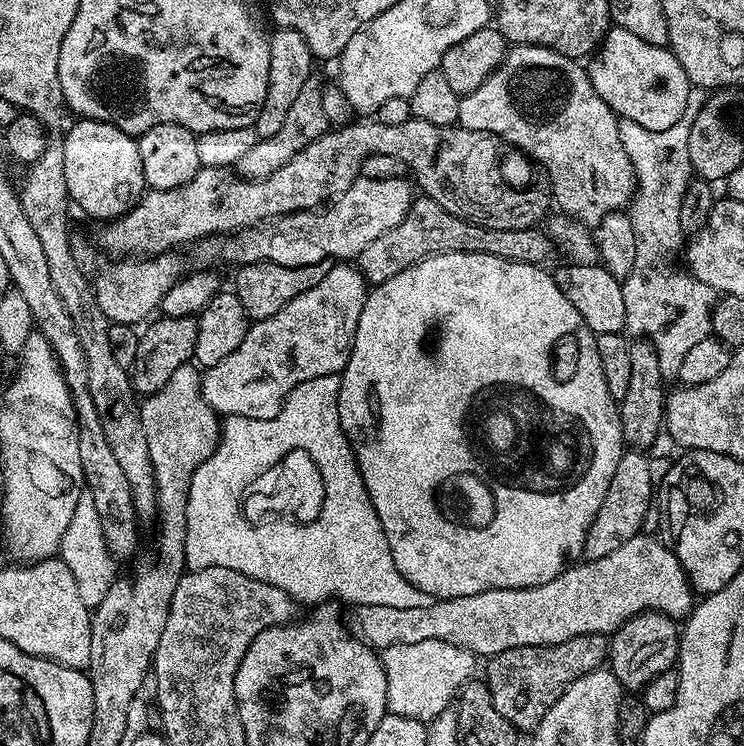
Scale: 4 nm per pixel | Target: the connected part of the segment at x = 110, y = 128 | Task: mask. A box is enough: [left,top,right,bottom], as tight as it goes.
[62,118,146,222]

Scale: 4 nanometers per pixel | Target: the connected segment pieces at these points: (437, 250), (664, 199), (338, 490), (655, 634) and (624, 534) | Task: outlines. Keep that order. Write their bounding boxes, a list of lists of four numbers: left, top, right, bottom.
[[358,195,554,286],[618,90,718,378],[184,375,430,608],[610,611,680,693],[584,450,654,560]]

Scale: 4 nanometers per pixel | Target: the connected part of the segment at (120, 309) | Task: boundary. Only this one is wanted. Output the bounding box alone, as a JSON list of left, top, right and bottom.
[95,254,181,326]

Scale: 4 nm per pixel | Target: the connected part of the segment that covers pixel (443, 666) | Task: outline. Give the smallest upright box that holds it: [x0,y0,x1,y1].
[380,639,476,724]

